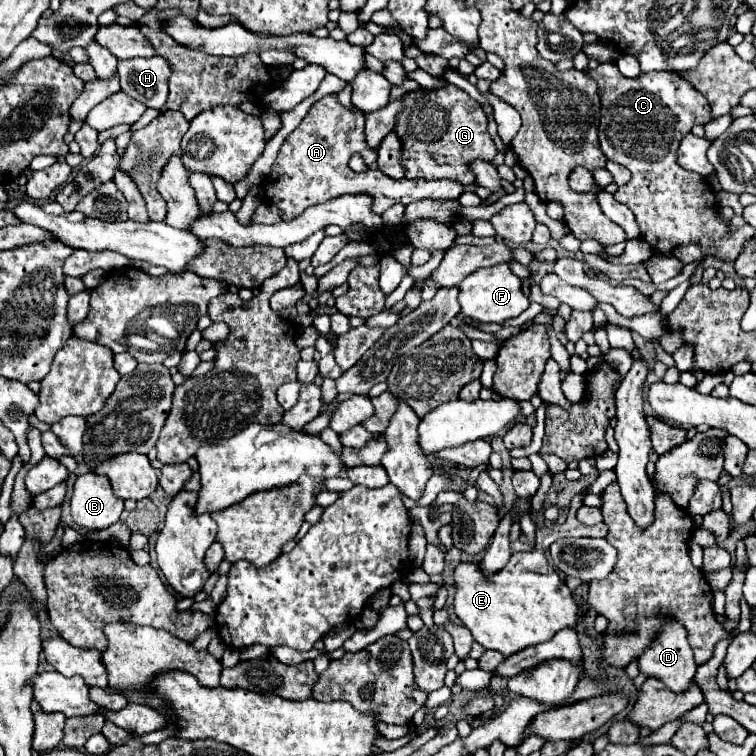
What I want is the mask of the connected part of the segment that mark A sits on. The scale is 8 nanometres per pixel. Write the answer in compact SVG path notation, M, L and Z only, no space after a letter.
M336 94L324 96L316 104L312 104L300 126L284 140L272 172L260 186L264 200L278 206L282 212L282 220L288 222L290 218L300 216L302 210L306 210L308 206L328 202L342 194L372 194L372 210L376 210L376 214L382 214L394 204L408 206L410 202L418 202L424 198L452 200L460 198L460 194L464 192L464 186L452 180L412 180L404 190L398 188L396 192L392 182L380 182L380 174L376 174L376 182L370 182L370 174L358 174L350 170L348 162L354 152L360 152L364 162L376 160L376 150L370 150L366 144L364 114L344 108L336 100Z

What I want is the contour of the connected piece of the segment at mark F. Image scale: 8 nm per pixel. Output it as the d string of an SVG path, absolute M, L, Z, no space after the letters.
M508 264L484 268L472 272L468 278L462 282L462 292L460 292L460 306L462 312L478 322L504 322L508 318L520 316L528 308L530 300L522 292L522 280L510 270Z

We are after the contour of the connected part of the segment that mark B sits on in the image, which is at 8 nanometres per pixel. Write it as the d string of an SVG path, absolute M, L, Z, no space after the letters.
M86 472L78 476L70 502L72 518L78 526L100 530L116 524L124 510L124 500L112 494L108 478Z

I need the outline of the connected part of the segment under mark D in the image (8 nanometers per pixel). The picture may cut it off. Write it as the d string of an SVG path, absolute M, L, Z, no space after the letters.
M664 616L664 622L660 624L660 630L656 632L654 642L650 642L650 646L638 658L638 668L640 668L642 674L662 680L666 684L666 688L672 690L672 692L676 692L676 694L688 690L688 686L694 680L696 668L698 668L696 662L694 662L692 648L690 648L688 640L686 640L686 634L688 632L686 632L686 628L680 622L676 622L670 616Z

